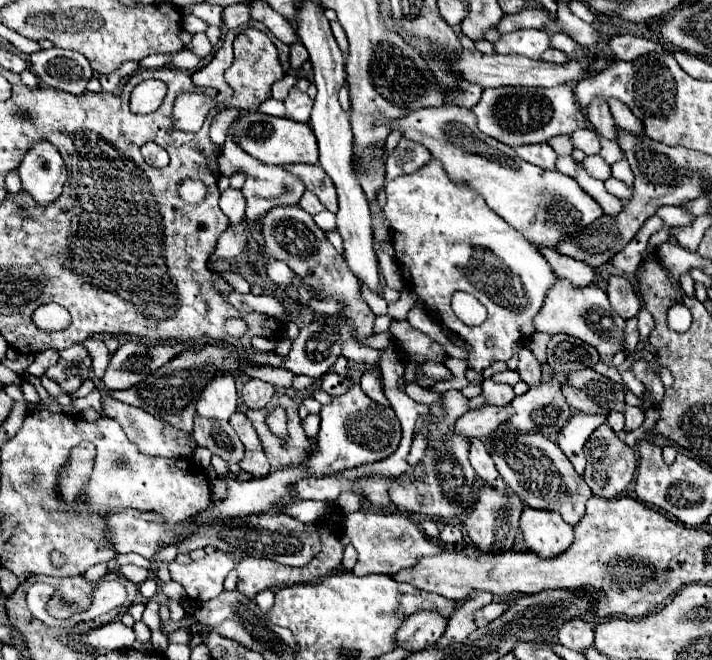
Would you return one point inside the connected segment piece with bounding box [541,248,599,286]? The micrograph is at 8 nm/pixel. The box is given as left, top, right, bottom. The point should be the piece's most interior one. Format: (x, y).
(580, 274)

